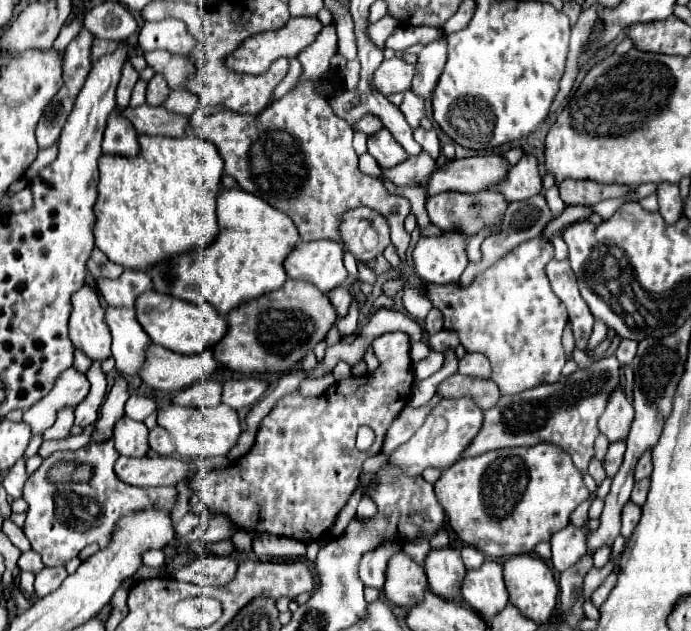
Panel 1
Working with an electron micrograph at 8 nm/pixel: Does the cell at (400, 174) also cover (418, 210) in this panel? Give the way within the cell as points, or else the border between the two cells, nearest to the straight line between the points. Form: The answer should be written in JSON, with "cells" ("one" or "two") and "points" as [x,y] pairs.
{"cells":"two","points":[[382,174],[386,177],[386,180],[391,180],[396,186],[416,187],[423,185]]}

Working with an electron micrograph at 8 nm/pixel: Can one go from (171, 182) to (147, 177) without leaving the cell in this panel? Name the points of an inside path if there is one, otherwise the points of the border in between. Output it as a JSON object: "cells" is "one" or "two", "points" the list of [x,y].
{"cells":"one","points":[[159,179]]}

